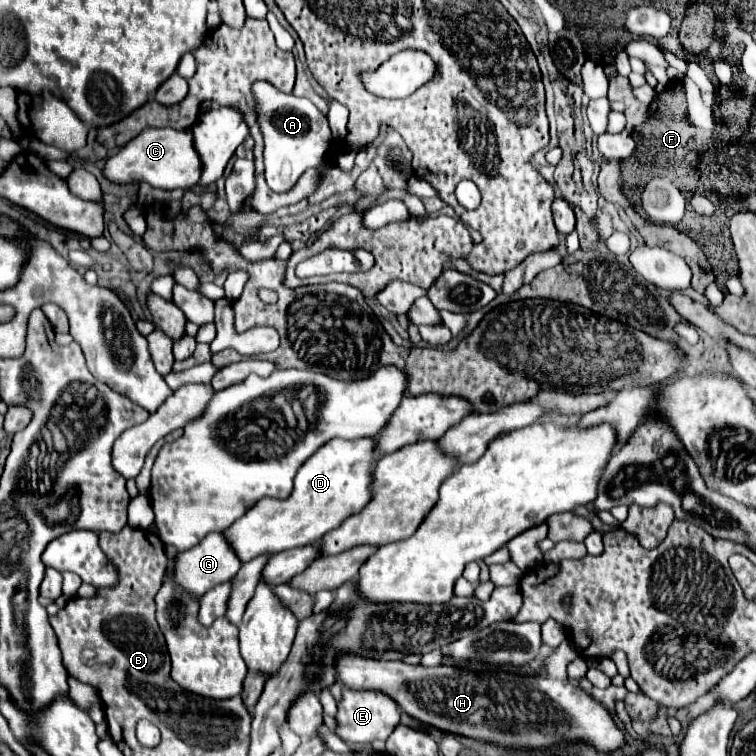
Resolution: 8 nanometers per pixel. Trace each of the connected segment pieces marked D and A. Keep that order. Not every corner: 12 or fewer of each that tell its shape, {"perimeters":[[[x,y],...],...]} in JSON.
{"perimeters":[[[334,439],[288,499],[224,531],[246,563],[316,545],[372,497],[376,439]],[[254,85],[266,183],[290,191],[334,145],[308,99]]]}

